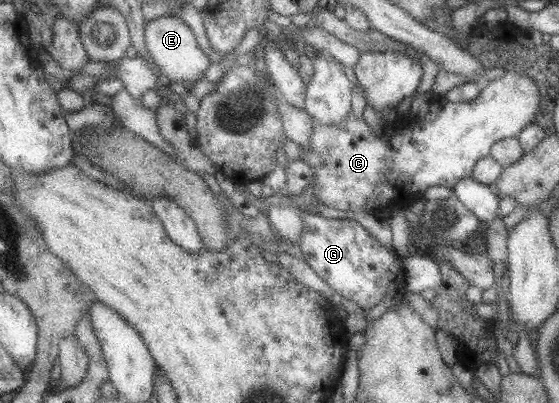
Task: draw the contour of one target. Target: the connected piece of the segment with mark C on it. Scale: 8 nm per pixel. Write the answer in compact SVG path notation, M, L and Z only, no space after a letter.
M506 69L498 77L491 77L483 84L480 95L472 101L454 103L442 95L439 101L430 104L430 110L424 117L407 116L404 127L395 138L383 133L374 134L366 120L354 116L352 110L338 126L328 126L313 120L309 151L301 150L301 160L314 171L312 193L318 201L340 211L365 211L386 220L393 211L408 208L414 201L421 199L427 187L443 185L454 189L456 182L471 177L473 166L480 158L490 155L492 145L500 139L518 136L528 124L534 123L538 110L540 87L534 79L516 69Z

